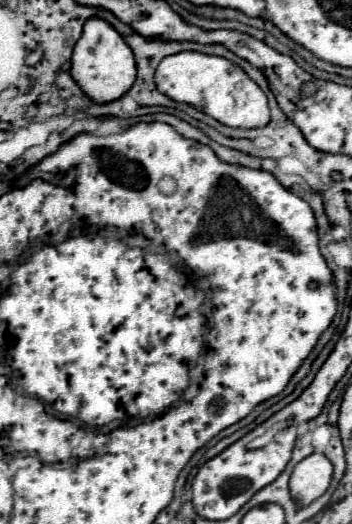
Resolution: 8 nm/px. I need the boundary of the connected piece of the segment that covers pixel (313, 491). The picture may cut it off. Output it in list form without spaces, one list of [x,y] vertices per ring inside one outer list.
[[[313,453],[305,457],[301,463],[295,465],[289,479],[289,491],[293,501],[299,507],[311,505],[327,491],[331,477],[333,477],[333,465],[329,463],[329,459],[325,459],[325,455]]]

